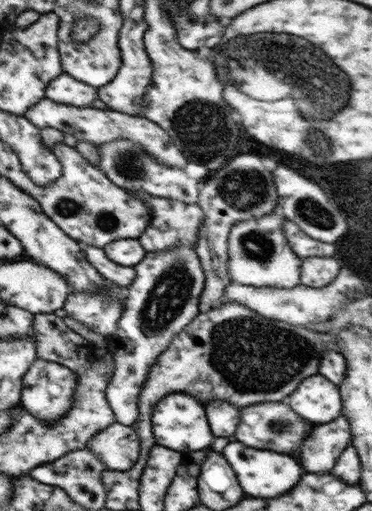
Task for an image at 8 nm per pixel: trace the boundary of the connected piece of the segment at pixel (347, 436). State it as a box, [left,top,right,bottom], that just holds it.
[301,415,352,473]

